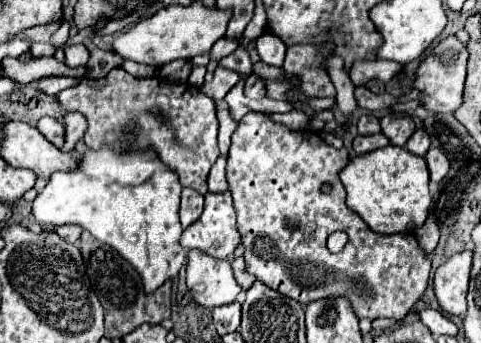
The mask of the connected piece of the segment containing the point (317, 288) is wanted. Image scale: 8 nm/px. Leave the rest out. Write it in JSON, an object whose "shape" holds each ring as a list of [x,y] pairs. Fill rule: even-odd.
{"shape":[[[247,113],[241,119],[227,155],[227,183],[235,201],[247,271],[267,287],[303,305],[317,299],[345,295],[359,319],[391,317],[401,321],[427,289],[431,257],[421,251],[413,233],[379,235],[345,205],[345,189],[339,181],[339,171],[347,161],[349,153],[345,147],[335,149],[313,131],[289,131],[285,125],[271,121],[263,113]],[[325,183],[331,185],[329,193],[321,191]],[[333,231],[345,231],[349,235],[347,245],[339,253],[327,249],[327,237]]]}

